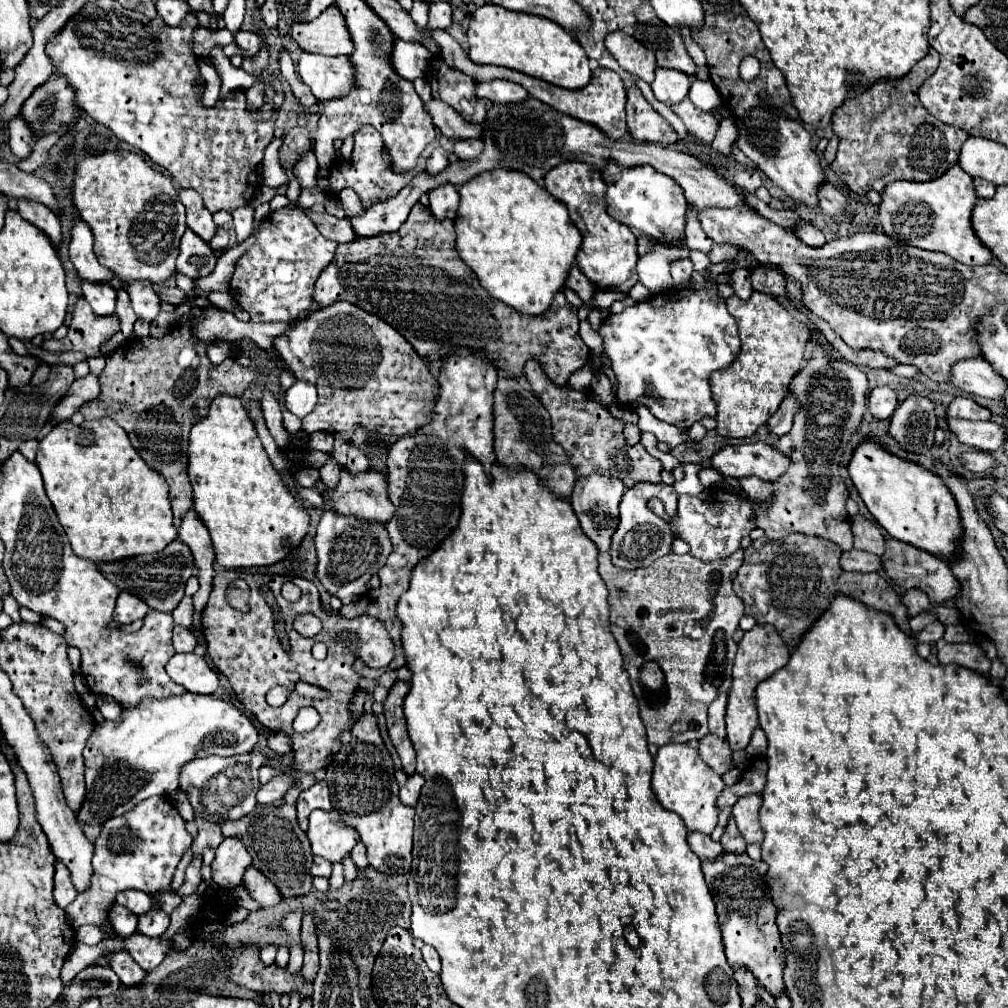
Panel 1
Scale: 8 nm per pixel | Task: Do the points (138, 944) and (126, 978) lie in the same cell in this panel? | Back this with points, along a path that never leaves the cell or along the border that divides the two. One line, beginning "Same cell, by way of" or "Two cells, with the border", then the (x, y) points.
Two cells, with the border (127, 950), (127, 953), (131, 954), (131, 957), (141, 966), (141, 969), (144, 969), (147, 972)

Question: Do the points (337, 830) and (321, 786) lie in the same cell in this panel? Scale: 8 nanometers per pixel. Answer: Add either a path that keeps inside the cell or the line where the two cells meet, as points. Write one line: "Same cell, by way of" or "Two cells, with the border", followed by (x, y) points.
Two cells, with the border (306, 832), (308, 829), (309, 815), (314, 810), (333, 810)

